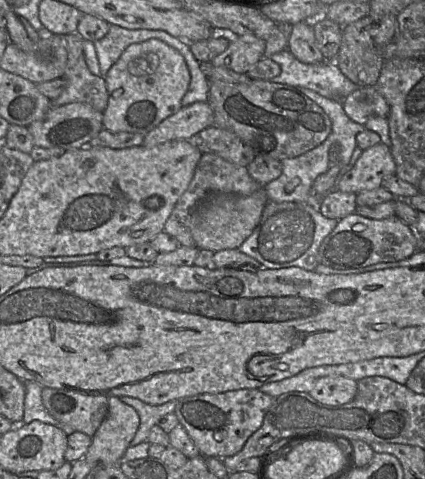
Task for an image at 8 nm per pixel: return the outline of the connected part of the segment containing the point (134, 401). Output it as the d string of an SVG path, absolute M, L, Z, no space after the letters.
M128 396L119 397L122 402L133 407L139 415L140 423L138 430L130 442L130 446L136 446L147 441L149 431L165 415L173 413L178 400L172 400L162 405L149 405L137 398Z

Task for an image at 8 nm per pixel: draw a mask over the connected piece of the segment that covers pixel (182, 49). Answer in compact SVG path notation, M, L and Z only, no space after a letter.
M111 24L108 33L102 39L93 42L99 61L101 76L103 78L106 76L110 68L117 62L117 60L120 58L122 53L129 45L144 42L152 38L159 39L171 46L172 48L176 49L184 57L186 64L189 68L189 64L187 63L186 58L187 48L190 48L190 43L188 41L176 38L163 30L126 29L118 25Z

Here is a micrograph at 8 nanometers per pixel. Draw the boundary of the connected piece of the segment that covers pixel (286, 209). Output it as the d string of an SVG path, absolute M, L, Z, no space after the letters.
M268 202L257 226L238 250L257 260L266 269L299 267L313 271L318 265L320 245L337 223L338 220L324 217L307 203Z

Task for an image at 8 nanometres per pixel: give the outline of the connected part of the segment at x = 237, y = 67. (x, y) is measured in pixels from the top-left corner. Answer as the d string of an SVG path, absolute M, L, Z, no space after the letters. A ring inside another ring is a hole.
M254 35L232 36L228 48L211 64L237 73L247 73L264 56L266 40Z

